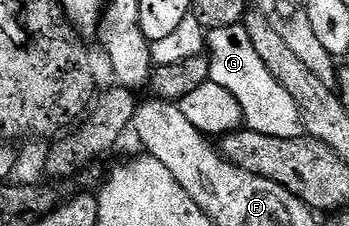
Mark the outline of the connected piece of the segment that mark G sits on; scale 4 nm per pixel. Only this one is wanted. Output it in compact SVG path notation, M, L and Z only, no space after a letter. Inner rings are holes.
M244 24L208 30L207 56L209 79L219 83L219 87L223 87L235 97L241 108L244 124L248 128L279 139L302 136L301 116L299 107L295 107L295 99L291 99L291 95L283 91L275 75L267 71L267 63L259 59L255 47L251 44L251 35L247 35Z

